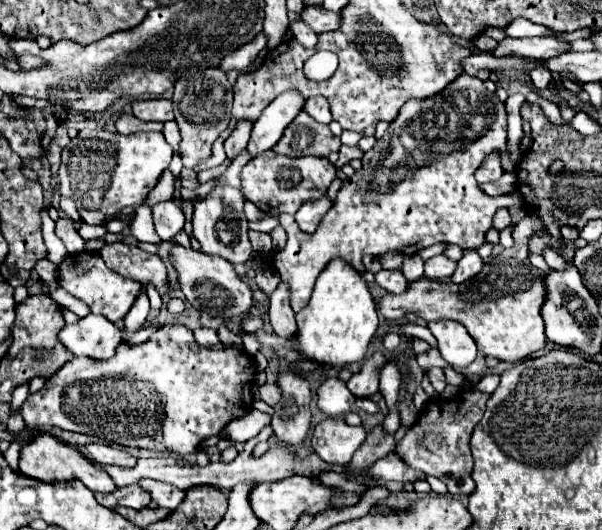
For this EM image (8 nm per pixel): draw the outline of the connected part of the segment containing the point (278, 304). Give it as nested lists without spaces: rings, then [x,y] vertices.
[[[280,283],[278,289],[270,295],[268,319],[270,319],[270,325],[274,327],[276,335],[280,335],[284,339],[292,339],[296,335],[298,327],[296,327],[294,311],[290,307],[290,293],[288,293],[286,283]]]

